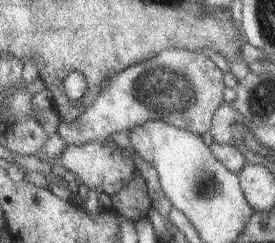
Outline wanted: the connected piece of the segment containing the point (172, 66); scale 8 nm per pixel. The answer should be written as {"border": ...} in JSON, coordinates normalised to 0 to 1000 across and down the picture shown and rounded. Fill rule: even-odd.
{"border":[[[604,202],[589,214],[578,214],[571,226],[545,235],[542,243],[520,247],[516,255],[484,259],[469,267],[469,276],[455,276],[444,292],[418,300],[418,309],[404,309],[404,317],[389,317],[389,333],[375,342],[375,358],[360,366],[360,383],[331,407],[331,424],[316,424],[316,440],[295,457],[295,473],[280,473],[265,498],[251,502],[247,510],[222,506],[204,527],[204,547],[222,564],[233,601],[244,597],[291,597],[291,593],[316,593],[331,580],[360,580],[371,584],[389,564],[400,564],[411,547],[425,547],[425,539],[458,539],[476,535],[484,523],[498,523],[509,506],[520,506],[535,494],[585,494],[596,498],[604,510],[618,519],[716,551],[738,556],[749,539],[756,539],[764,519],[764,498],[782,449],[789,449],[804,424],[811,420],[804,407],[804,383],[811,383],[811,300],[775,263],[775,251],[756,239],[745,218],[731,218],[731,210],[695,210],[695,206],[655,206],[655,202]]]}

